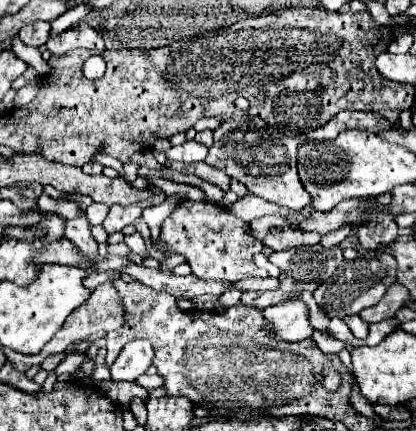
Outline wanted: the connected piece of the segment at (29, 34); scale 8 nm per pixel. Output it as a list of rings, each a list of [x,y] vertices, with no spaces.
[[[35,20],[27,26],[23,26],[19,30],[19,38],[23,40],[23,44],[27,46],[43,46],[49,38],[49,30],[51,30],[51,24],[49,22],[43,22],[43,20]]]

